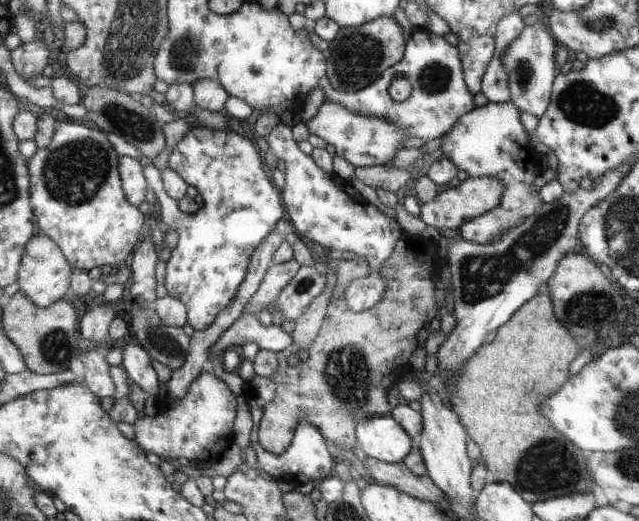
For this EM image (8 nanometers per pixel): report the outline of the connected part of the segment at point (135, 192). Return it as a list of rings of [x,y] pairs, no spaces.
[[[122,155],[121,167],[123,191],[129,202],[139,206],[146,198],[148,181],[142,172],[142,161]]]

